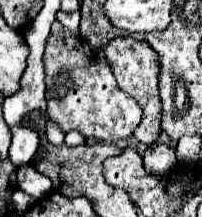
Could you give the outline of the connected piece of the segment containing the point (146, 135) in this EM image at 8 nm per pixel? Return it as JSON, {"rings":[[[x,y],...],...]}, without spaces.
{"rings":[[[117,37],[111,39],[107,45],[101,47],[105,53],[105,61],[109,63],[117,85],[121,91],[129,93],[133,99],[137,99],[139,107],[143,109],[143,119],[139,127],[135,129],[135,139],[145,145],[153,145],[161,133],[161,97],[159,97],[159,55],[149,47],[145,41],[137,41],[133,37]]]}

